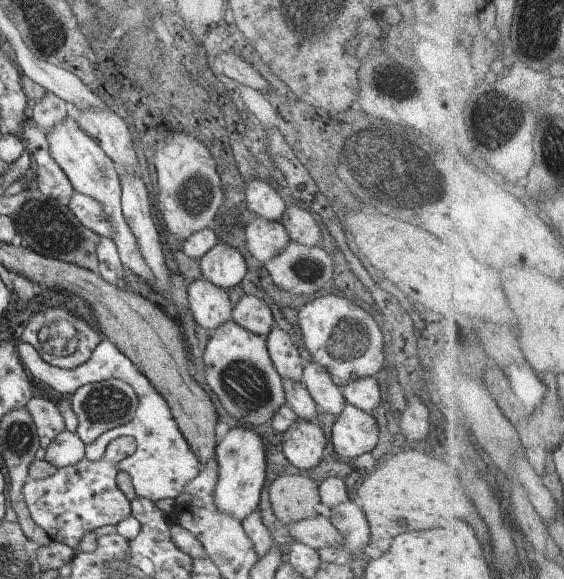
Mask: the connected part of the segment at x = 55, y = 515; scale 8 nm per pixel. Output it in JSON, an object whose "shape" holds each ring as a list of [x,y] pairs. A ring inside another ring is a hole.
{"shape":[[[121,436],[108,444],[102,460],[96,462],[88,460],[84,457],[80,462],[72,466],[65,466],[56,469],[56,474],[49,476],[47,479],[34,481],[28,478],[23,486],[23,498],[30,510],[32,520],[44,530],[44,532],[51,538],[54,544],[65,544],[72,548],[77,555],[78,546],[82,536],[86,532],[93,531],[95,528],[108,526],[108,524],[118,524],[125,518],[130,518],[132,514],[131,502],[126,498],[126,495],[118,488],[117,474],[119,472],[116,468],[118,462],[128,458],[131,454],[137,451],[137,442],[131,436]]]}

